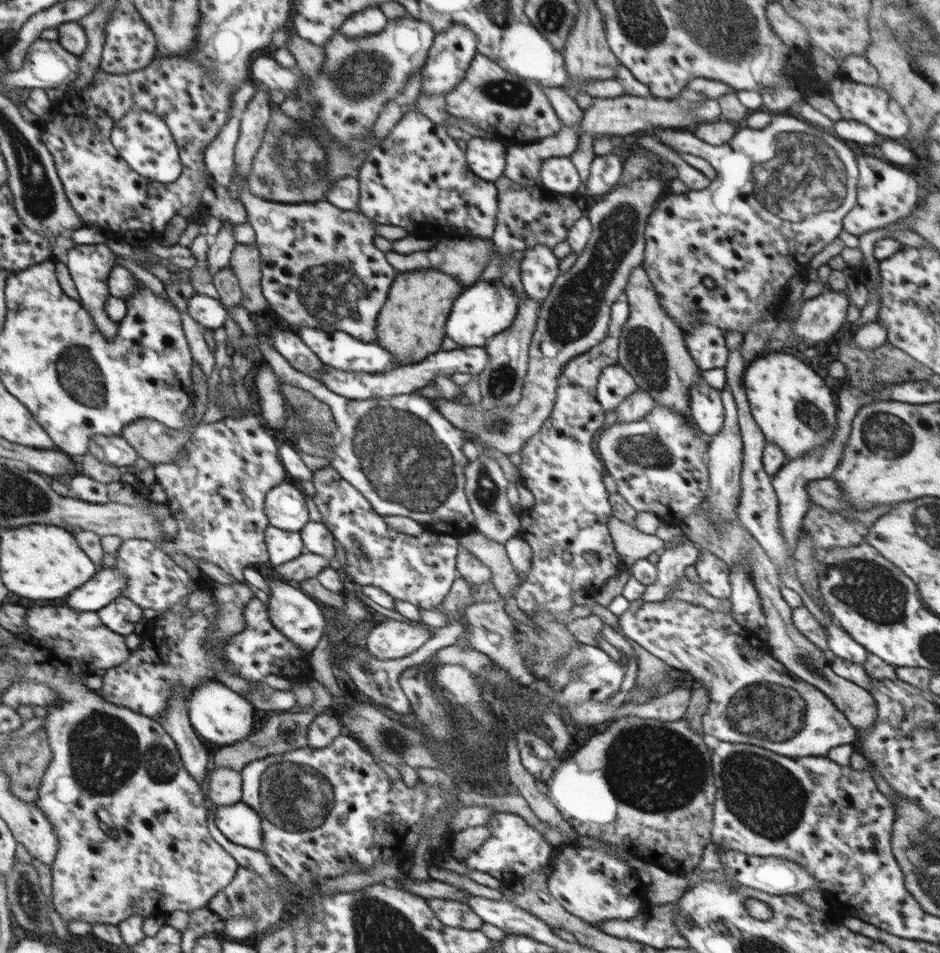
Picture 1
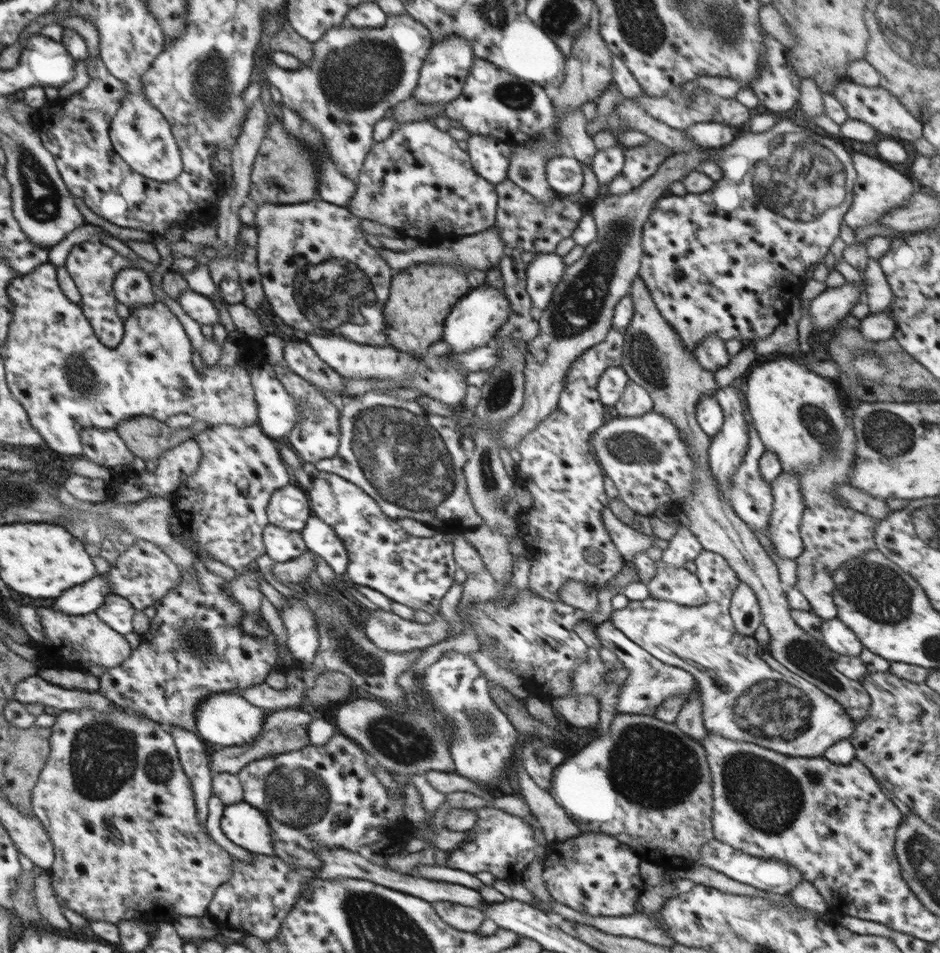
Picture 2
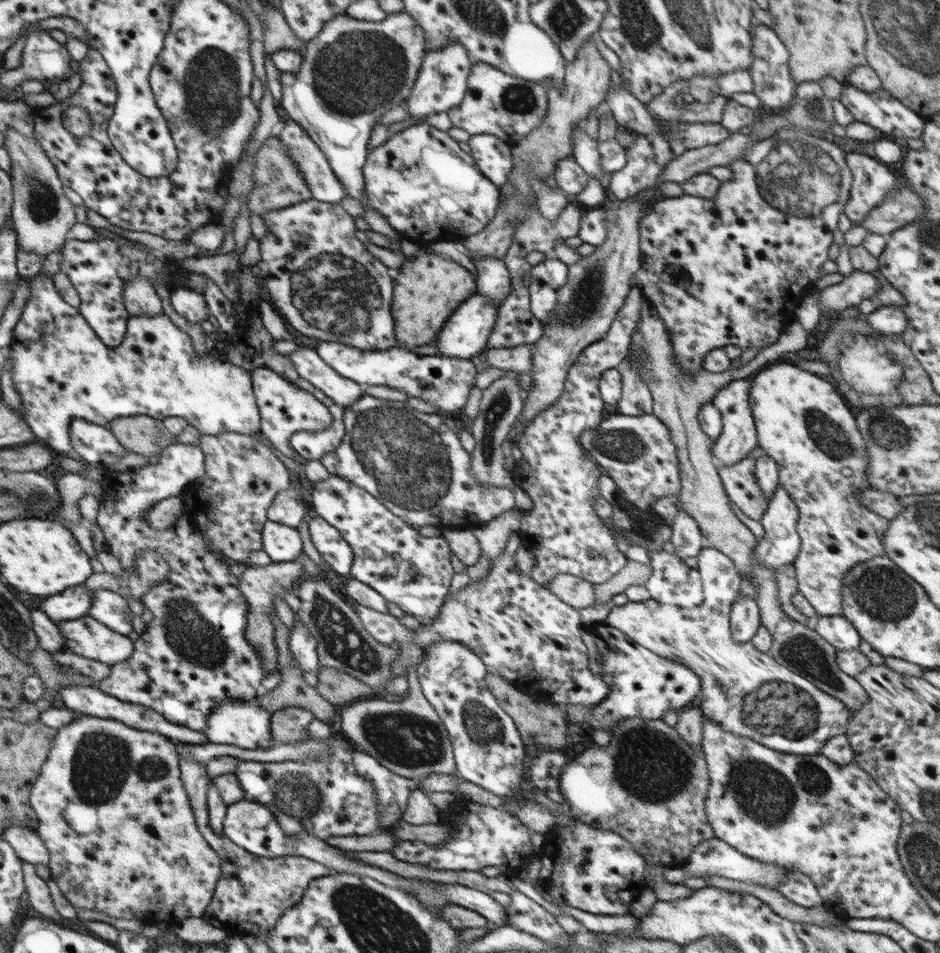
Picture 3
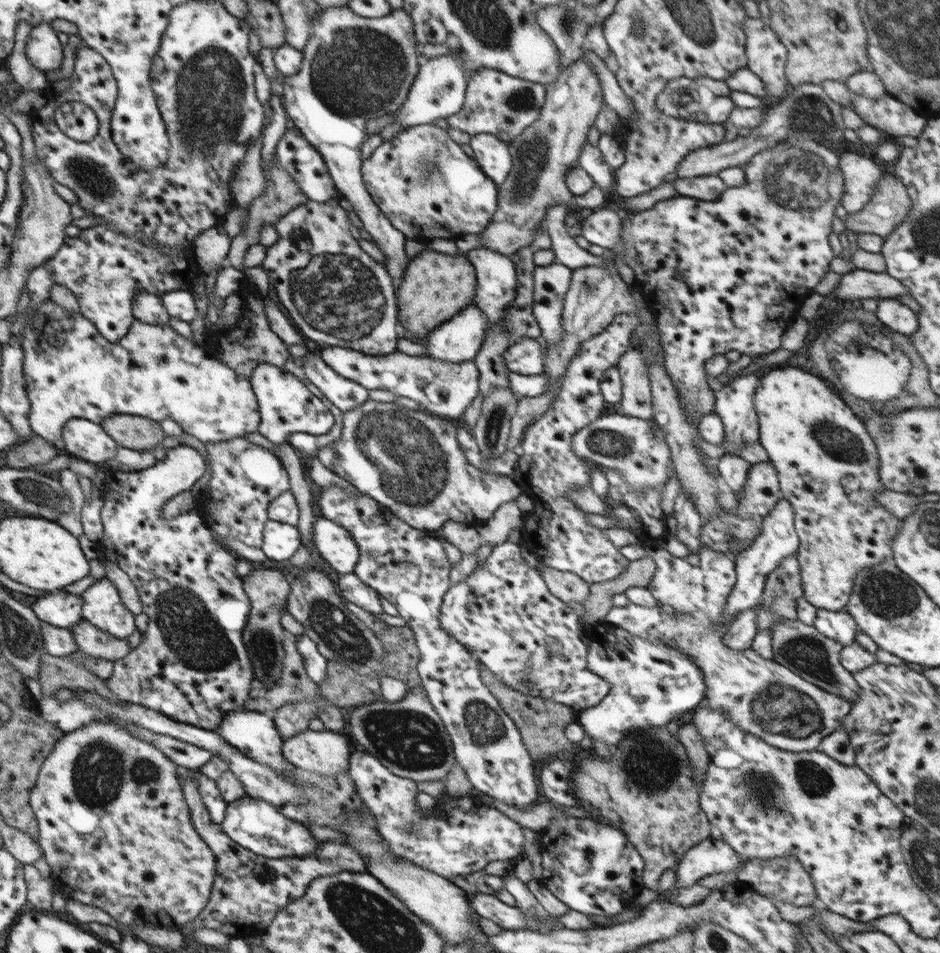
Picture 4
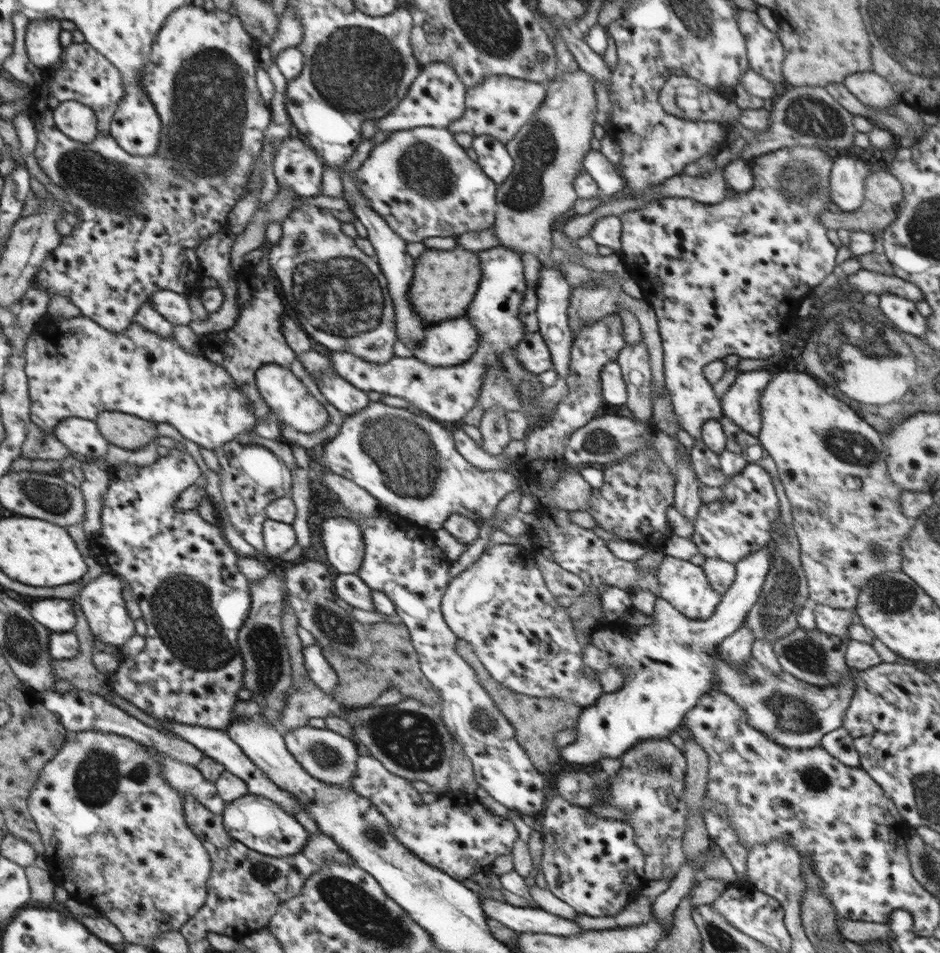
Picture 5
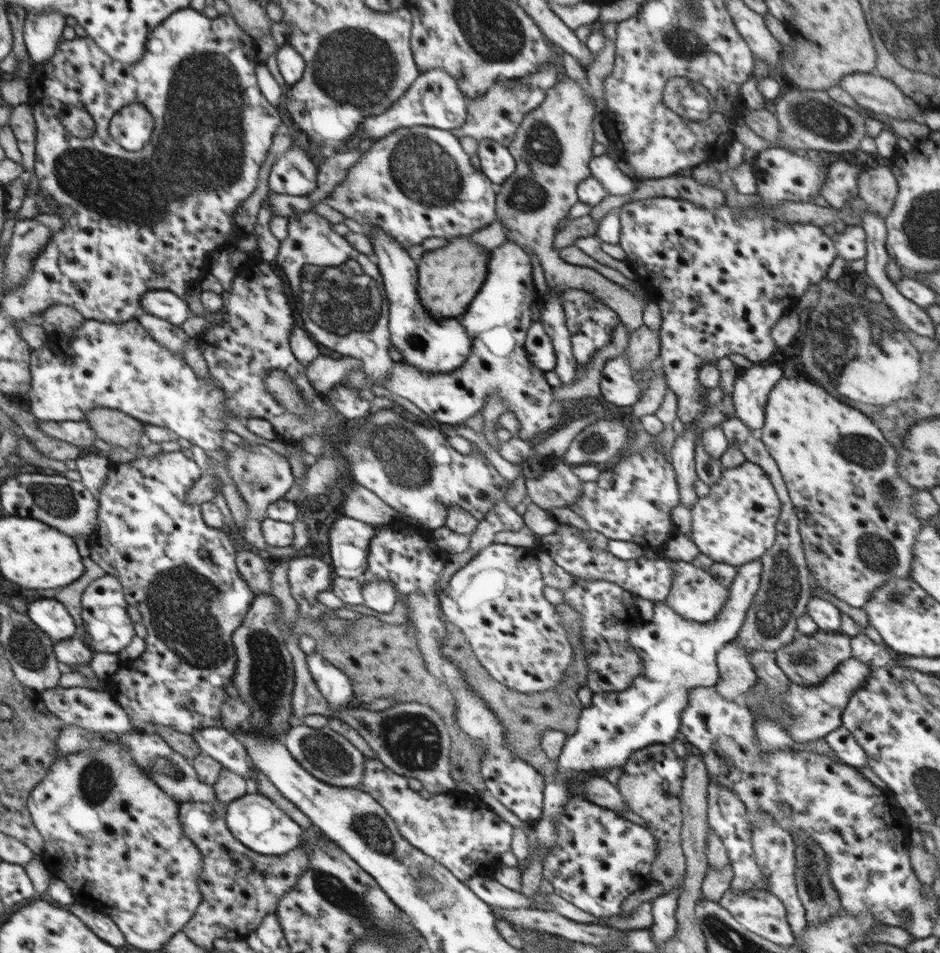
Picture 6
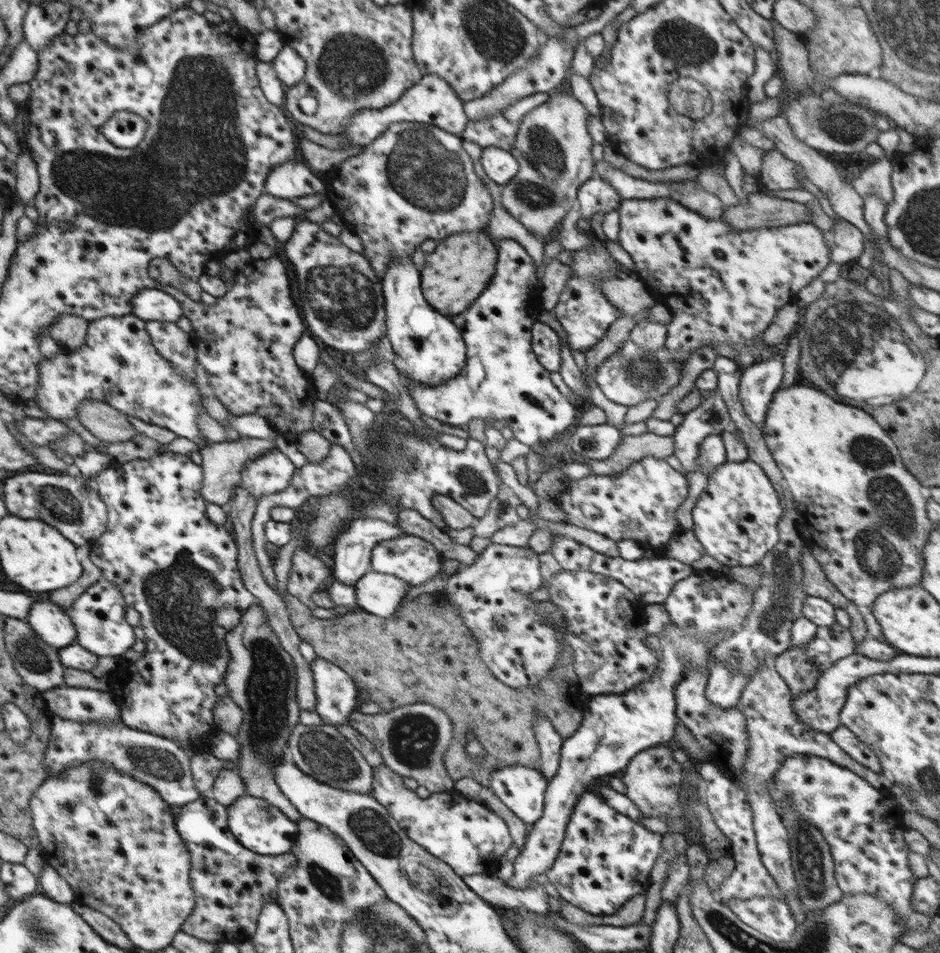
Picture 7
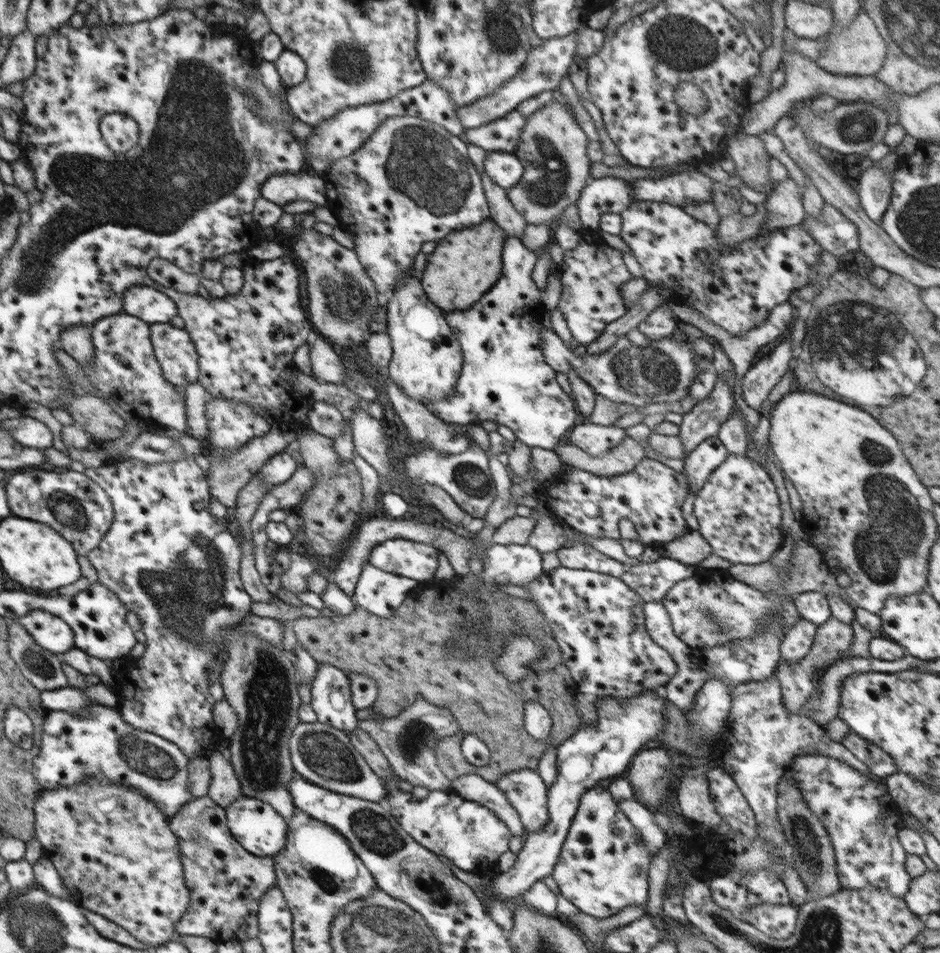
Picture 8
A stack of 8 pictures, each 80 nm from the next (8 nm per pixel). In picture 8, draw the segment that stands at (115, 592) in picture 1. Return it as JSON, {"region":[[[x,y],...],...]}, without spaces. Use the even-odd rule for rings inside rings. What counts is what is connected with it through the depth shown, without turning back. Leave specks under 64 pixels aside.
{"region":[[[29,611],[11,620],[20,624],[44,650],[61,656],[75,647],[74,632],[59,616],[50,611]]]}

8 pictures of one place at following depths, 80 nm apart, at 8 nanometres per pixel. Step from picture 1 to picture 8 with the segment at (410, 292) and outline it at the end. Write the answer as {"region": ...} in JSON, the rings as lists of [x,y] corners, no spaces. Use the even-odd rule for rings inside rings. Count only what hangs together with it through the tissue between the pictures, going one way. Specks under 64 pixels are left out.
{"region":[[[491,218],[477,225],[449,232],[442,240],[437,241],[434,251],[427,255],[425,273],[420,280],[426,296],[444,312],[472,306],[500,278],[505,239],[505,232]]]}

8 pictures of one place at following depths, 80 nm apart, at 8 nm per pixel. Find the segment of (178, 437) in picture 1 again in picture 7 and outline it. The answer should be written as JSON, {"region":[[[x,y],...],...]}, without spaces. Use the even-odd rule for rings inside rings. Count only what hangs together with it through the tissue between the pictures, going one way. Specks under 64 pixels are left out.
{"region":[[[99,400],[84,401],[76,415],[84,428],[106,445],[130,440],[139,434],[126,419],[126,414]]]}

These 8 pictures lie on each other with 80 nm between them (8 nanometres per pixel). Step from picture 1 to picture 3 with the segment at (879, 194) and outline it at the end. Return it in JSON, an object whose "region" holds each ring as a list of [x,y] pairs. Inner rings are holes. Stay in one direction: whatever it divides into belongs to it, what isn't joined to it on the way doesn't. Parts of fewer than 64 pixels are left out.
{"region":[[[852,152],[846,155],[846,162],[852,173],[852,184],[844,211],[853,225],[860,224],[888,193],[897,193],[904,186],[875,158]]]}

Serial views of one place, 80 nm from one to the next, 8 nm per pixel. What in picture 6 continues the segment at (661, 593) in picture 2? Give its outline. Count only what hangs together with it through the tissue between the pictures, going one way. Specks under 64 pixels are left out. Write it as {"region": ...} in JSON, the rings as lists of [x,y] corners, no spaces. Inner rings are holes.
{"region":[[[683,561],[672,562],[674,578],[665,603],[686,621],[692,623],[714,623],[731,595],[729,587],[720,584],[709,572]]]}

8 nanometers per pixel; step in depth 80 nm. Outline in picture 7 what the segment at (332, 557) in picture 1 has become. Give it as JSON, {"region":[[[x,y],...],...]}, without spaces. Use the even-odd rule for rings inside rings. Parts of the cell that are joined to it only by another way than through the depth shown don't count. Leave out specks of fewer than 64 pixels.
{"region":[[[362,513],[354,521],[348,523],[342,533],[336,535],[334,542],[335,553],[333,556],[334,569],[332,571],[335,580],[350,586],[355,585],[366,572],[371,570],[372,549],[381,541],[402,537],[404,534],[406,534],[404,528],[399,526],[399,524],[392,526],[392,524],[386,524],[384,520],[366,520],[365,515]]]}

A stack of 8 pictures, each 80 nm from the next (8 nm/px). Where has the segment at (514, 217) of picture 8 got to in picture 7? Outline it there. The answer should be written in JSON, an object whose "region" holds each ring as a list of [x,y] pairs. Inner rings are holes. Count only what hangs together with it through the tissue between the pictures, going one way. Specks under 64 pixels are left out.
{"region":[[[481,161],[473,162],[474,173],[482,179],[493,196],[494,208],[488,222],[488,230],[493,241],[498,244],[501,240],[510,239],[519,242],[526,252],[535,260],[536,270],[544,262],[543,242],[536,238],[517,218],[514,218],[501,203],[502,186],[488,178]]]}

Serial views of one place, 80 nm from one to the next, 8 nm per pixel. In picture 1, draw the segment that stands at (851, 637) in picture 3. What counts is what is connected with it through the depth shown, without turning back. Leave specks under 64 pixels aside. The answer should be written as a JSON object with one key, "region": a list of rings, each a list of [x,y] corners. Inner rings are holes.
{"region":[[[834,622],[825,627],[825,633],[829,651],[833,656],[839,656],[863,666],[868,651],[858,641],[853,640],[844,628]]]}

